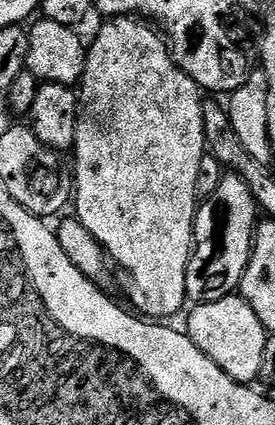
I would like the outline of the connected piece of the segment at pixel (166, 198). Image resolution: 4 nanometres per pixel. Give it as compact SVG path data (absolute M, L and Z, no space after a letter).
M114 17L103 22L100 34L87 46L86 67L84 68L84 80L78 89L78 108L76 110L76 165L74 161L74 216L76 220L98 239L98 243L108 254L113 262L116 261L124 268L128 276L129 297L137 305L145 318L148 319L172 319L176 312L188 301L186 291L186 271L192 254L192 232L196 222L196 210L198 198L196 184L198 183L198 167L202 167L202 159L206 155L204 143L204 101L199 85L190 79L176 66L172 57L171 48L162 36L159 28L153 27L147 20L135 17Z

